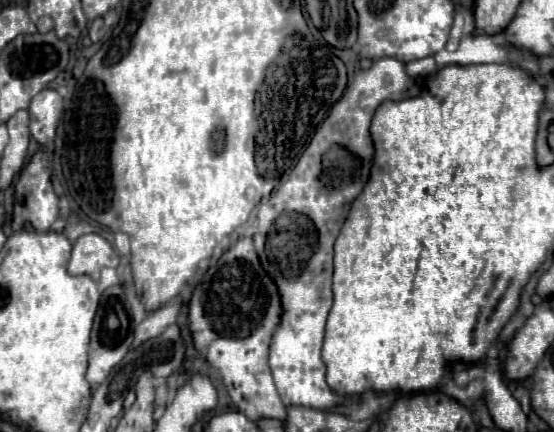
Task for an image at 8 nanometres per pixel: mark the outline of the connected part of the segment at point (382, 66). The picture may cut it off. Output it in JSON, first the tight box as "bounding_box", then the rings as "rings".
{"bounding_box":[257,57,407,409],"rings":[[[391,57],[379,59],[373,67],[359,71],[343,97],[333,105],[329,117],[317,129],[289,179],[263,207],[259,207],[257,255],[265,271],[275,279],[283,301],[283,317],[271,341],[269,365],[279,397],[287,407],[303,405],[329,409],[343,401],[343,397],[333,393],[325,383],[325,365],[321,361],[323,333],[333,301],[329,291],[333,273],[333,241],[345,223],[351,201],[361,193],[369,179],[373,159],[369,125],[373,113],[385,99],[405,99],[407,81],[405,63]]]}

